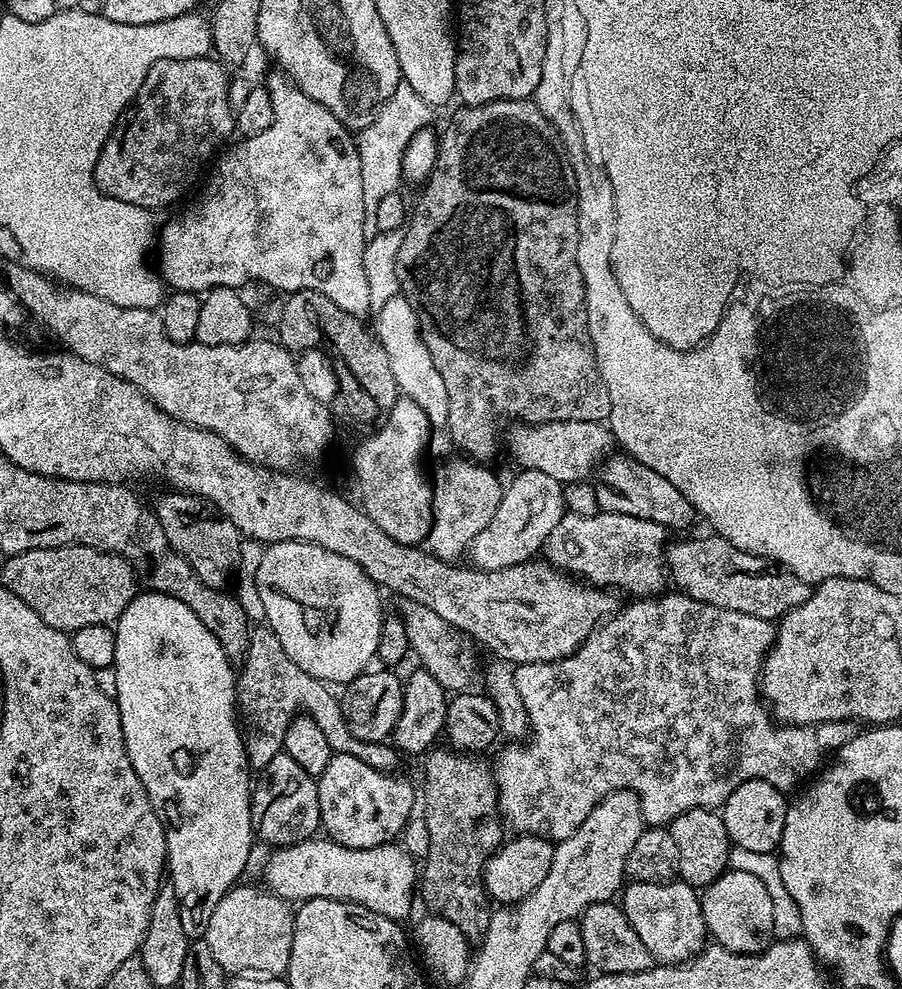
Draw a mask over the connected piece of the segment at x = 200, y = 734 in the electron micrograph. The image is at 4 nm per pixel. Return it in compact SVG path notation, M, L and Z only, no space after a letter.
M151 590L137 591L136 597L129 602L126 610L122 610L120 619L114 625L116 645L114 646L114 667L116 670L116 695L114 697L120 717L122 718L122 734L126 742L126 754L130 754L130 762L134 766L134 774L142 778L142 786L146 786L146 794L150 798L150 806L158 814L158 818L164 827L166 834L166 850L168 851L168 863L166 876L174 886L174 894L178 898L178 914L182 914L182 930L186 930L189 938L203 938L206 934L206 926L210 926L210 917L218 902L222 902L224 895L231 888L237 887L240 875L252 856L252 789L253 777L250 775L244 738L238 723L238 709L236 707L236 678L234 666L222 654L222 646L218 646L218 638L202 626L198 614L186 606L186 602L178 602L178 598L167 596L164 592Z

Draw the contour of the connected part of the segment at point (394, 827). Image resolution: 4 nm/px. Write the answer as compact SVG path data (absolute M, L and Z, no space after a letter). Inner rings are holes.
M335 753L330 758L326 770L322 770L322 774L316 781L320 823L327 839L338 842L347 848L373 848L393 843L401 835L408 820L414 816L412 807L415 804L417 807L418 804L417 789L415 792L410 781L399 780L398 777L399 775L396 774L374 770L374 766L370 766L350 754Z

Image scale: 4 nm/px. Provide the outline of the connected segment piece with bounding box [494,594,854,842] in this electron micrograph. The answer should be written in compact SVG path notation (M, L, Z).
M683 594L666 595L640 598L632 602L636 604L630 605L629 608L621 607L611 619L601 623L596 631L587 636L574 654L570 654L564 660L515 665L518 694L521 695L522 705L528 716L531 736L527 742L505 743L500 757L494 760L496 789L500 795L500 818L509 829L513 828L511 830L513 833L541 836L543 840L553 842L565 840L570 838L570 834L574 834L574 830L578 830L578 826L582 826L582 822L586 822L586 814L590 814L590 810L594 810L594 806L598 806L602 798L621 790L633 792L635 796L640 797L645 825L663 828L671 825L672 820L678 818L678 814L686 814L686 810L723 809L726 798L730 798L730 794L734 794L734 790L738 790L738 786L742 786L742 782L747 780L765 780L770 782L770 786L781 790L796 787L799 789L825 763L824 755L827 752L828 755L835 753L836 749L842 747L853 736L853 725L847 720L779 726L774 723L765 701L760 697L760 674L764 667L764 657L776 641L777 625L773 621L754 618L738 610L722 610L718 606L703 604Z

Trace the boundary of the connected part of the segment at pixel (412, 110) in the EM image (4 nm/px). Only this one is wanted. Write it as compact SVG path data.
M401 82L386 98L386 102L378 110L374 122L370 126L359 129L355 137L358 158L360 159L360 173L362 174L362 202L365 213L371 214L386 198L386 194L400 192L403 174L403 155L410 145L410 140L424 127L433 122L434 110L408 84Z

